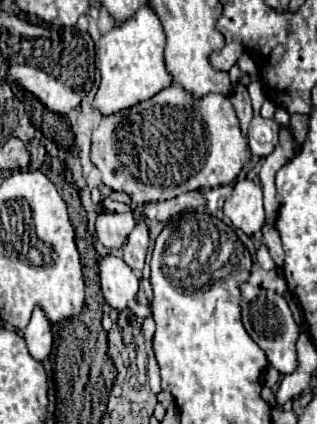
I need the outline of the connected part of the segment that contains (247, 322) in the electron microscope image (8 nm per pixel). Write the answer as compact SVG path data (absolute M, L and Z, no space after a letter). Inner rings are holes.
M244 282L240 286L240 292L242 292L242 302L240 302L242 324L244 324L246 332L250 334L250 338L266 352L268 362L280 374L294 372L294 368L296 368L296 348L294 348L294 344L298 340L298 326L296 326L296 322L290 314L286 300L280 294L276 294L276 326L274 326L274 294L270 292L270 296L268 296L266 288L252 286L250 282ZM274 328L276 328L276 332L274 332Z

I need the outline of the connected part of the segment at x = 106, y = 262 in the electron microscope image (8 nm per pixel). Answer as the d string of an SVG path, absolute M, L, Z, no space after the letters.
M104 256L100 262L100 286L106 302L116 308L124 310L138 294L138 276L132 268L118 256Z

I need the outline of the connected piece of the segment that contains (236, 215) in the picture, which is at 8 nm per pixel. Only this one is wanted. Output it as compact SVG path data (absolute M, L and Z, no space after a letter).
M248 178L236 180L234 192L224 204L224 214L244 234L252 236L260 232L266 220L264 206L262 206L262 188Z

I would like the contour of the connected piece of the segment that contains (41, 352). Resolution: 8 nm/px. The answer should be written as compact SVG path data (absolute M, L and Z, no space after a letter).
M40 308L34 310L30 324L24 328L24 340L34 360L42 362L44 358L48 358L52 350L52 330L50 330L50 322L46 320Z

